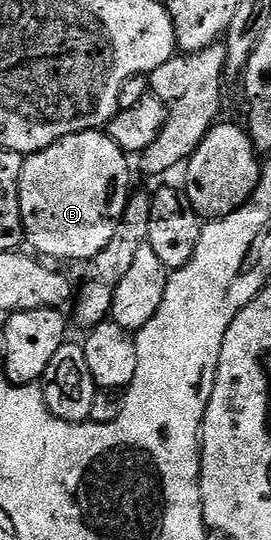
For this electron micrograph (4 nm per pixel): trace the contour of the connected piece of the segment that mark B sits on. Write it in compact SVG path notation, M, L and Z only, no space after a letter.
M101 131L67 135L43 151L28 154L21 162L19 179L24 240L30 241L42 258L54 257L57 261L82 263L92 261L99 251L103 251L103 247L107 247L107 243L111 243L111 235L115 235L129 202L129 161L127 154Z

